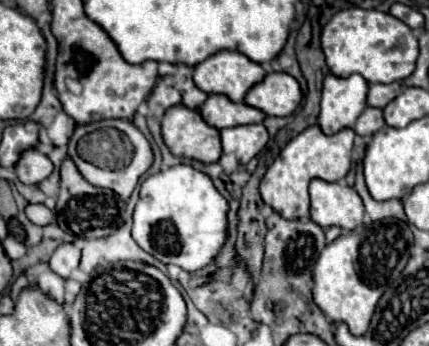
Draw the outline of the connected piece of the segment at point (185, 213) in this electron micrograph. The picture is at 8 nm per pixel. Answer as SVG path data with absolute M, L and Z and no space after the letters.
M177 164L143 180L133 212L133 238L163 264L177 264L187 272L195 272L213 262L225 244L227 212L227 198L207 174L193 166Z

